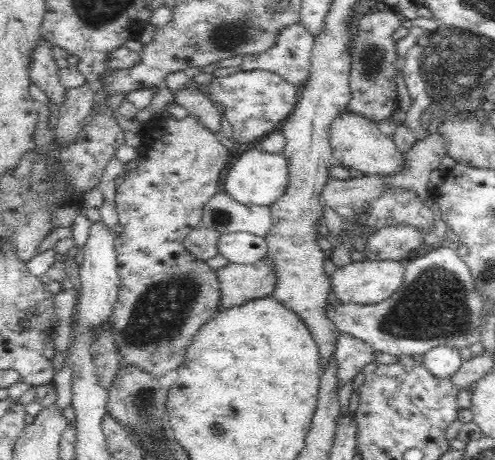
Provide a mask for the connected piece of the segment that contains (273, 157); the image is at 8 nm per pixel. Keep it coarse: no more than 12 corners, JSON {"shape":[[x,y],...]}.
{"shape":[[284,152],[241,153],[225,192],[241,205],[269,207],[286,193]]}

